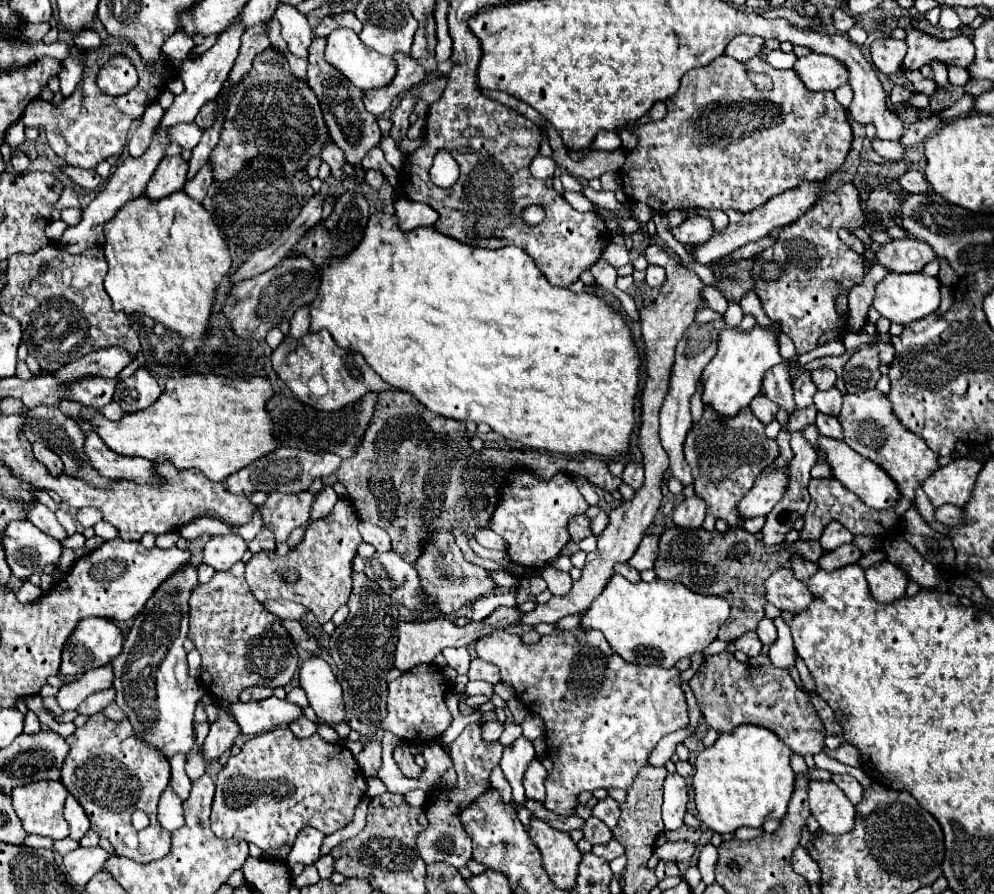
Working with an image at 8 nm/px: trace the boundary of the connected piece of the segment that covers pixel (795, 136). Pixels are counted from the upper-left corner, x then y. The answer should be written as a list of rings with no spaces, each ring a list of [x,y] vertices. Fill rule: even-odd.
[[[720,56],[716,60],[712,60],[712,64],[704,66],[704,68],[696,68],[686,72],[686,76],[682,78],[680,90],[676,96],[672,96],[668,102],[668,114],[664,120],[660,122],[648,122],[648,124],[640,124],[632,130],[632,134],[638,138],[638,144],[632,152],[626,154],[626,162],[620,168],[620,178],[622,178],[622,190],[626,192],[630,202],[644,202],[648,204],[654,212],[660,214],[668,214],[670,210],[692,210],[692,208],[704,208],[704,210],[738,210],[738,212],[752,212],[754,208],[762,206],[764,202],[768,202],[772,196],[778,196],[790,188],[796,188],[802,182],[812,182],[812,180],[826,180],[832,172],[836,172],[842,164],[844,158],[850,150],[850,142],[852,142],[852,130],[848,124],[848,114],[846,108],[842,104],[838,104],[838,100],[834,98],[834,92],[808,92],[808,88],[804,88],[804,82],[800,80],[800,76],[796,76],[796,70],[778,70],[772,68],[766,60],[762,60],[760,56],[754,56],[750,62],[740,64],[736,60],[732,60],[730,56]],[[746,70],[752,72],[764,72],[766,76],[770,76],[772,80],[772,90],[758,90],[754,86],[754,82],[746,76]]]

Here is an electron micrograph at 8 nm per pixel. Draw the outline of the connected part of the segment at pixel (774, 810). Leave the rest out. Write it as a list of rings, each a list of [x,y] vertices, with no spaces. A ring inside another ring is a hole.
[[[744,724],[730,734],[722,734],[714,742],[714,746],[702,750],[696,756],[696,772],[692,778],[692,786],[696,794],[694,802],[696,802],[700,820],[718,834],[734,832],[740,826],[762,828],[768,818],[782,820],[786,814],[788,800],[794,792],[794,780],[796,780],[796,774],[790,768],[790,754],[792,750],[772,730],[766,730],[760,726]]]

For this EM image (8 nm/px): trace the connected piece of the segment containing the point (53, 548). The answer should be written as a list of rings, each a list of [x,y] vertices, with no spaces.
[[[14,522],[2,534],[2,548],[12,574],[26,580],[34,572],[42,572],[48,562],[58,562],[60,542],[40,532],[30,522]]]

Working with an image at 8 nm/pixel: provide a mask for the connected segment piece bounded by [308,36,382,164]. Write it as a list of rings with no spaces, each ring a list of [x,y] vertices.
[[[316,36],[312,40],[310,56],[308,56],[308,86],[314,90],[314,94],[320,100],[322,114],[324,114],[324,120],[332,134],[332,140],[336,142],[336,146],[340,146],[344,150],[348,164],[356,164],[356,162],[360,164],[364,154],[380,142],[382,132],[378,128],[376,116],[372,116],[364,108],[362,90],[352,88],[352,84],[348,84],[348,80],[344,80],[344,76],[340,76],[340,72],[336,72],[336,68],[332,68],[324,60],[324,44],[326,44],[326,38]]]

